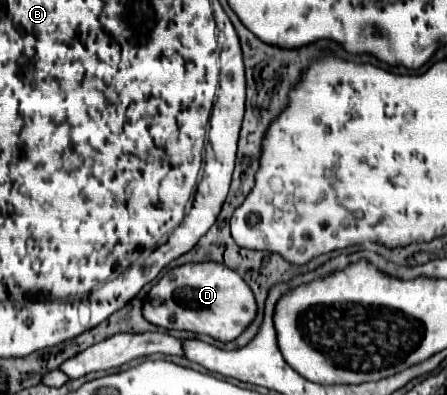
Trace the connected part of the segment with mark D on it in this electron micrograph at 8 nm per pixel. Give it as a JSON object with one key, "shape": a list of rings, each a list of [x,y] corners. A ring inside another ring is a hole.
{"shape":[[[190,262],[172,268],[152,286],[142,316],[166,330],[188,330],[208,334],[220,342],[236,340],[256,314],[256,300],[248,284],[220,262]]]}

